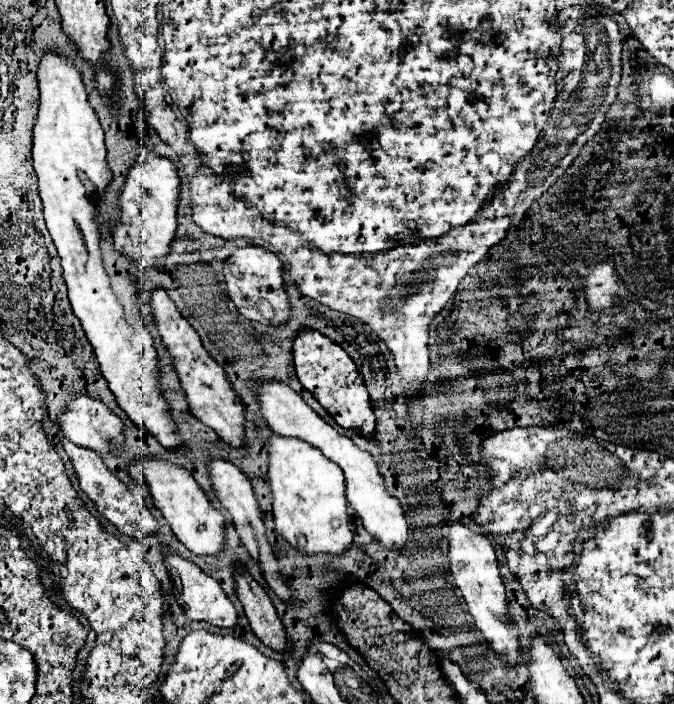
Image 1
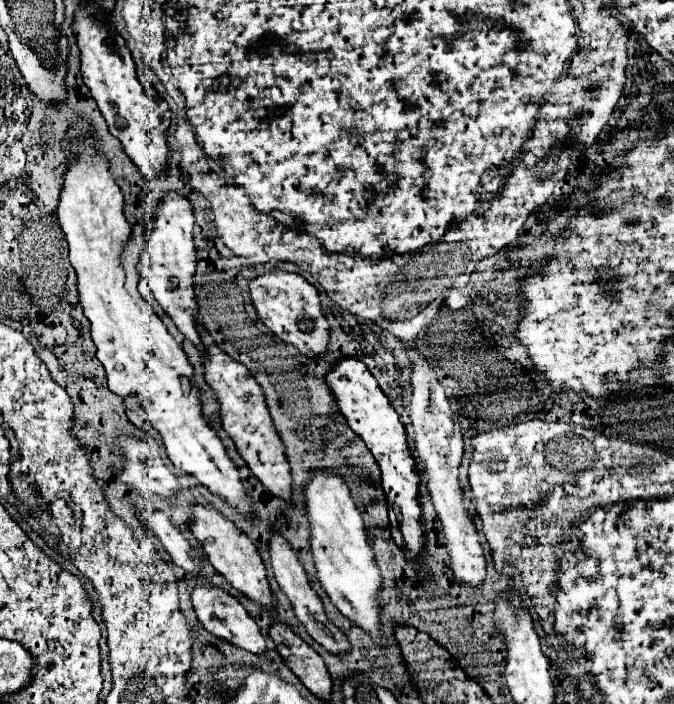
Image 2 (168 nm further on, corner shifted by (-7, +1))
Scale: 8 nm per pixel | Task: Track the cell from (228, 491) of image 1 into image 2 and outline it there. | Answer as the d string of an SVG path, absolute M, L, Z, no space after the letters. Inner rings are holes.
M274 533L274 535L272 535L272 541L270 541L270 561L272 561L272 569L274 569L274 575L276 575L276 581L278 581L280 589L288 595L288 599L290 599L290 603L292 603L292 607L294 607L294 613L296 613L296 617L300 619L300 623L306 627L308 635L310 635L318 645L322 645L328 653L334 653L334 655L338 655L338 657L346 655L346 653L352 649L348 637L326 617L324 607L322 607L322 601L320 601L318 593L312 589L310 577L308 577L304 565L298 561L296 553L292 551L292 547L286 543L286 539L284 539L280 533Z

